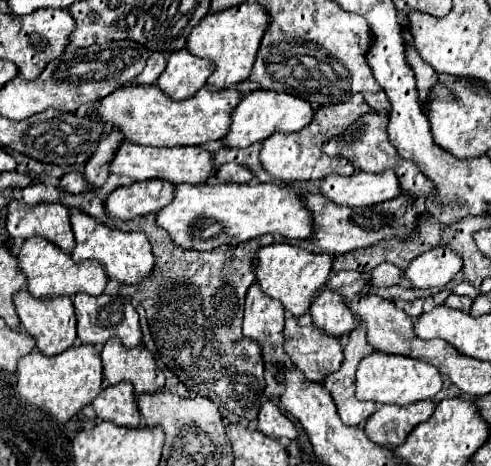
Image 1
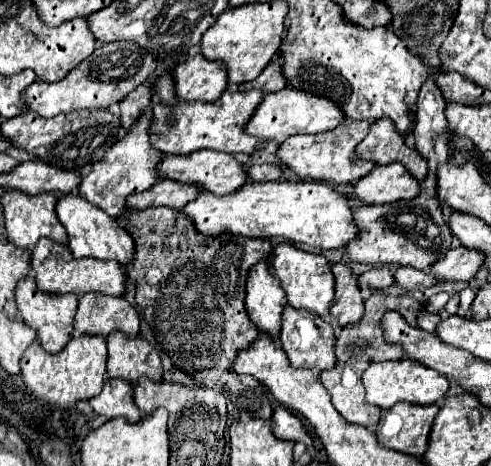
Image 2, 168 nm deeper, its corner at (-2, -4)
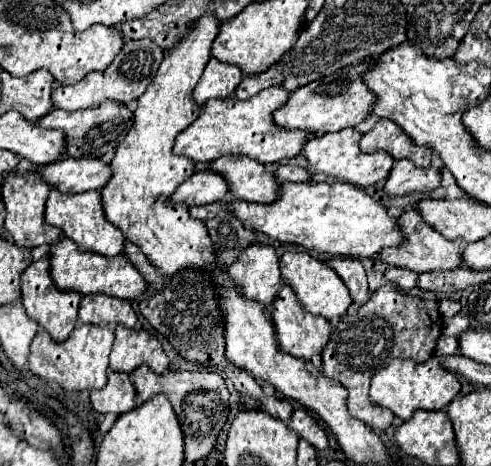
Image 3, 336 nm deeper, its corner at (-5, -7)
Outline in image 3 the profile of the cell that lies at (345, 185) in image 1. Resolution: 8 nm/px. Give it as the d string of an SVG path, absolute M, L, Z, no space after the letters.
M397 160L383 190L387 196L407 196L411 192L427 194L441 186L443 164L437 160L431 162L427 168L419 168L411 160Z

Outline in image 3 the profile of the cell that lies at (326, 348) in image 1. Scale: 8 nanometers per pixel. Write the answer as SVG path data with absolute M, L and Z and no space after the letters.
M283 284L283 288L277 292L277 296L271 304L271 312L273 312L273 324L277 328L279 344L287 354L297 356L301 360L311 360L315 354L323 352L325 342L329 340L329 334L333 328L327 318L315 316L303 308L303 304L297 302L297 296L295 296L293 288L289 288L289 284Z

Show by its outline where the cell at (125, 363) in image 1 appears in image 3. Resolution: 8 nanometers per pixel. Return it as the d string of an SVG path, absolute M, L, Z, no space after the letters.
M119 324L115 328L115 344L111 350L111 370L131 374L139 364L147 364L153 372L161 374L169 368L161 342L147 330L127 328Z

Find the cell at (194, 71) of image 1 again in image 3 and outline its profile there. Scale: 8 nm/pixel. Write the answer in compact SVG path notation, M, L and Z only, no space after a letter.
M211 58L209 64L205 66L199 84L195 86L193 98L199 106L203 106L211 98L221 98L221 100L229 98L241 80L243 80L243 72L237 66L229 66Z

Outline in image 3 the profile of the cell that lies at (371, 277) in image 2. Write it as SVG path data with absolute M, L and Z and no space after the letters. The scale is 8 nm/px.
M391 266L391 268L387 268L385 276L393 284L397 284L401 290L411 290L411 288L415 288L419 274L417 272L411 272L407 268L395 268L395 266Z

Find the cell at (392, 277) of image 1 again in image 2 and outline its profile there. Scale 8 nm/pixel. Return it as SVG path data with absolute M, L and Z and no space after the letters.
M398 267L394 271L394 281L398 287L402 287L404 291L422 291L434 283L438 283L436 279L432 279L426 271L418 271L414 267Z

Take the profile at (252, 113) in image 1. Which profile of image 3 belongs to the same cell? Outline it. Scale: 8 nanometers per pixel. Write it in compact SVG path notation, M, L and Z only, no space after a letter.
M359 62L355 66L341 68L323 80L315 80L315 82L299 88L297 92L291 94L287 104L273 114L275 124L285 126L289 130L297 130L297 128L311 130L317 136L327 134L327 132L339 132L343 128L361 124L371 114L371 106L375 102L373 100L375 94L363 82L365 72L367 72L365 62Z

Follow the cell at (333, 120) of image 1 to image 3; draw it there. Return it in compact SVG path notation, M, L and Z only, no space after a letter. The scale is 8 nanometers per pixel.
M345 128L341 132L311 138L303 148L303 156L309 162L309 170L341 178L343 182L349 182L349 184L355 184L361 188L377 184L377 182L385 182L393 168L393 162L395 162L393 156L389 156L387 152L363 154L359 150L359 138L361 138L361 132L357 132L355 128Z

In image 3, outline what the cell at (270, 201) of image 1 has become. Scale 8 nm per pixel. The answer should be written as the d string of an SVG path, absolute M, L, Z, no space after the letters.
M287 182L281 186L279 200L273 204L251 204L241 200L231 202L229 206L245 228L263 232L281 244L303 246L305 250L329 252L345 258L373 258L383 248L403 244L403 232L397 220L387 214L387 208L347 182Z

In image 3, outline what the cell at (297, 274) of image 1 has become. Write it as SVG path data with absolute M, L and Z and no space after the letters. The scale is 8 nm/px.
M285 252L281 256L281 276L295 290L297 298L311 314L319 314L331 320L333 316L343 316L353 302L347 286L337 276L337 272L329 268L325 262L309 256L307 252Z

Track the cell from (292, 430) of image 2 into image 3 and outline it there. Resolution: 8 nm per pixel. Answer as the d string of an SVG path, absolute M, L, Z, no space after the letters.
M299 408L299 410L293 412L293 418L291 418L289 426L299 434L299 438L305 438L317 450L325 450L329 446L325 430L317 424L317 420L305 408Z

